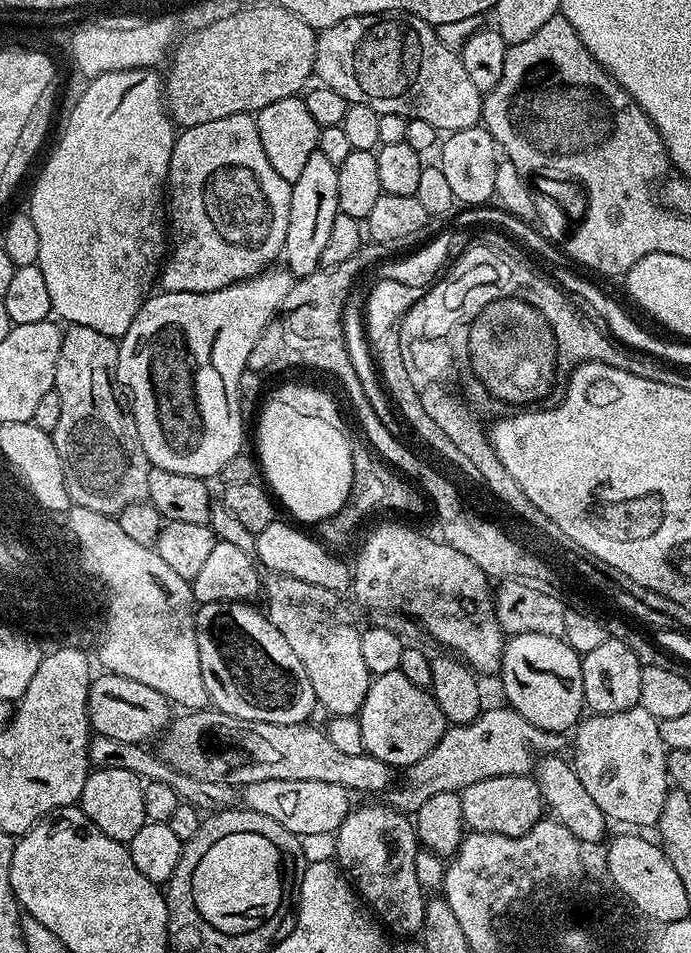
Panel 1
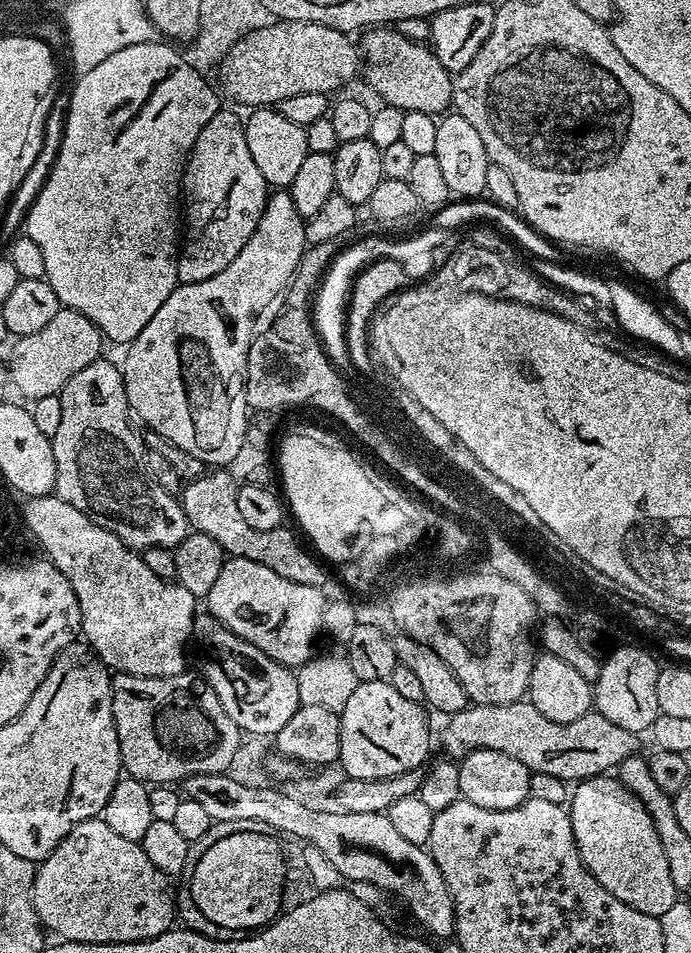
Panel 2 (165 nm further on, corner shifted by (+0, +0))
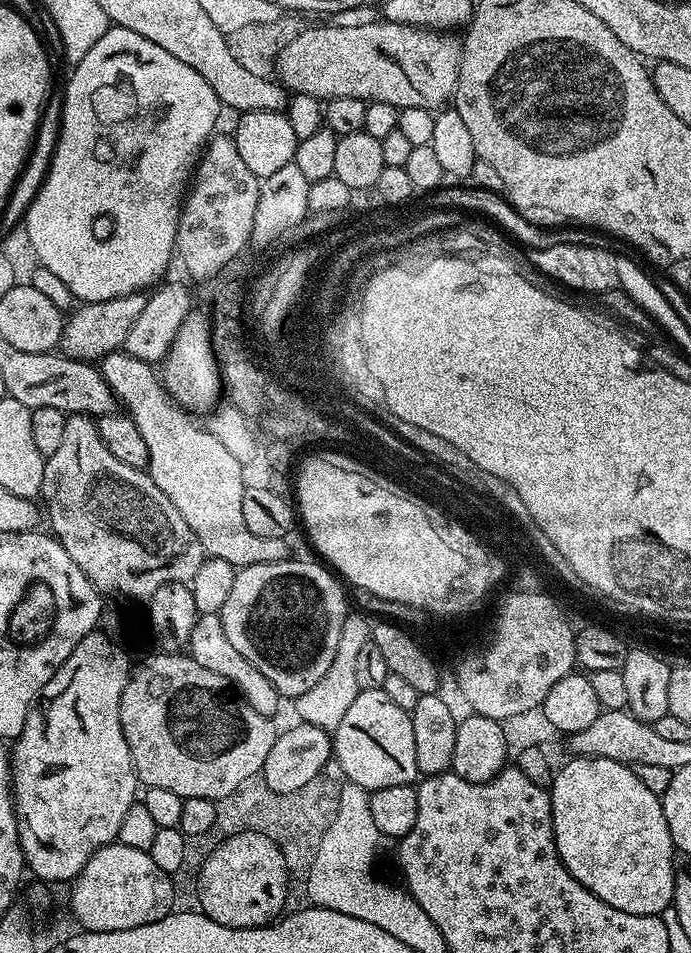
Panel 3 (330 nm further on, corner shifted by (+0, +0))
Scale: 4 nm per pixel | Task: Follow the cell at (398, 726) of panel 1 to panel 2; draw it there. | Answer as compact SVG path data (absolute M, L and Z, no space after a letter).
M366 680L357 683L354 694L350 694L339 713L342 750L338 764L349 780L381 780L401 776L406 774L406 770L420 768L428 756L428 747L432 744L432 732L428 729L429 713L421 705L402 698L402 694L398 694L398 690L394 690L392 683L387 680Z

